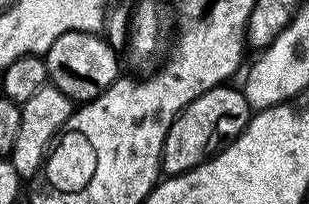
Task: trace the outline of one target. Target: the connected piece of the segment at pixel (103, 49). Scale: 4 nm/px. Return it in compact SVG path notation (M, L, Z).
M83 31L64 33L64 37L56 37L56 41L52 41L44 58L49 82L56 89L60 89L60 93L64 93L79 104L89 103L90 100L100 97L100 93L104 93L120 78L119 52L114 51L107 40L98 33Z

